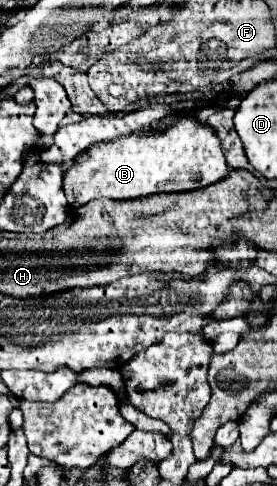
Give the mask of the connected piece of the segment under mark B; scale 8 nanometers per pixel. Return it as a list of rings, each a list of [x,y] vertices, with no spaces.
[[[182,117],[164,133],[136,131],[122,139],[94,143],[76,157],[76,165],[64,177],[70,207],[82,207],[94,199],[140,199],[156,193],[194,191],[226,179],[228,165],[214,129],[194,117]]]

